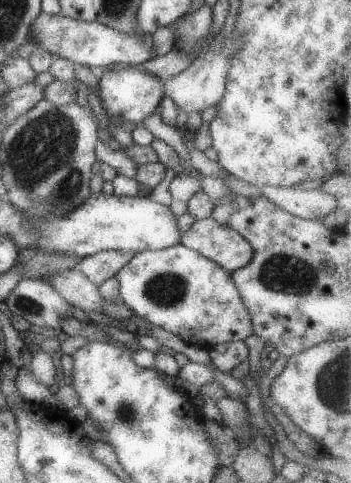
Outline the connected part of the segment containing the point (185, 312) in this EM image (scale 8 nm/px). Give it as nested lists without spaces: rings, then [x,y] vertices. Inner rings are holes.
[[[181,243],[163,250],[136,253],[130,262],[116,274],[116,279],[120,283],[121,300],[131,309],[131,313],[141,316],[149,324],[172,332],[190,344],[210,349],[218,344],[232,341],[245,342],[246,338],[253,335],[250,314],[231,273]]]

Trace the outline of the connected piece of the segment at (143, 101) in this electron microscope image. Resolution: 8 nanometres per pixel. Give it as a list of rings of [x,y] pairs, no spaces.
[[[130,65],[122,70],[110,70],[98,73],[99,94],[102,107],[108,117],[119,117],[122,121],[136,125],[143,123],[159,108],[166,95],[161,88],[161,80],[143,72],[139,66]]]

